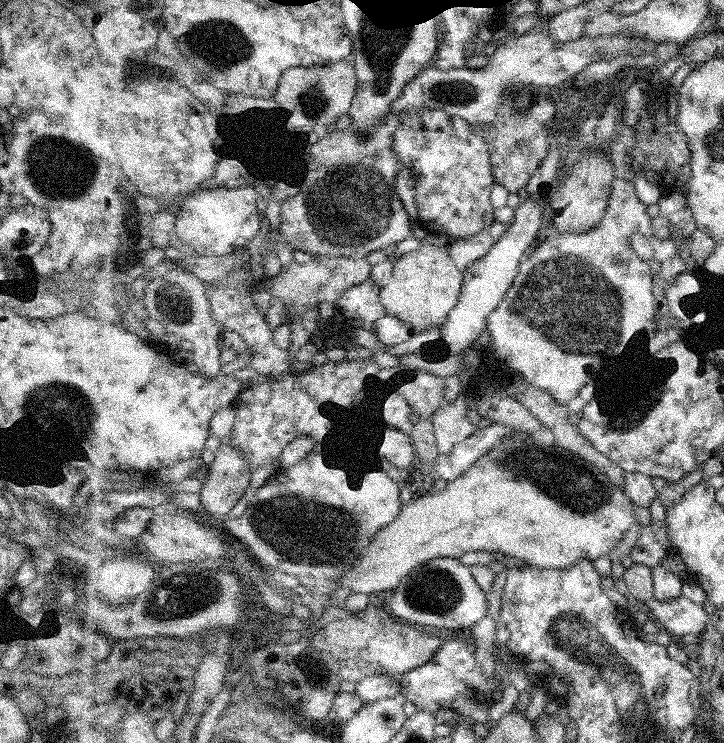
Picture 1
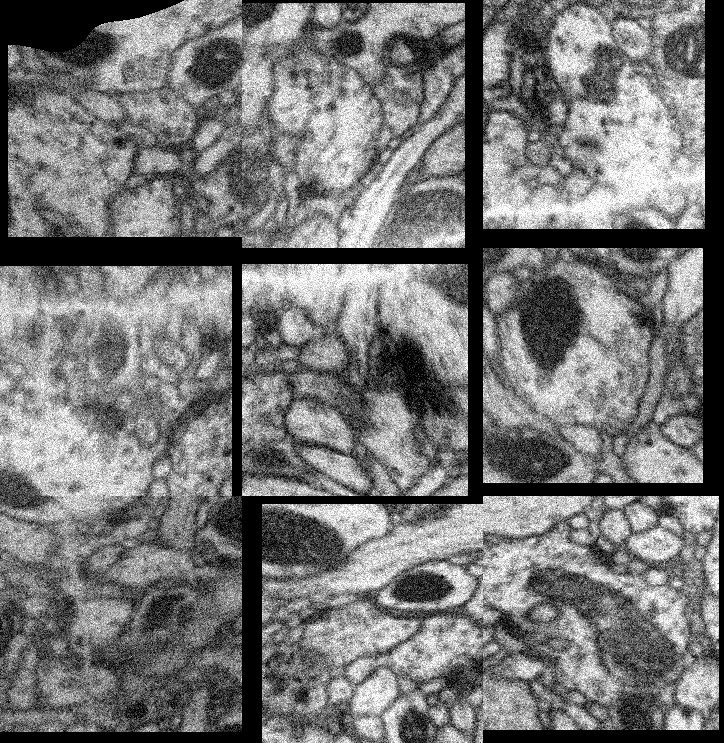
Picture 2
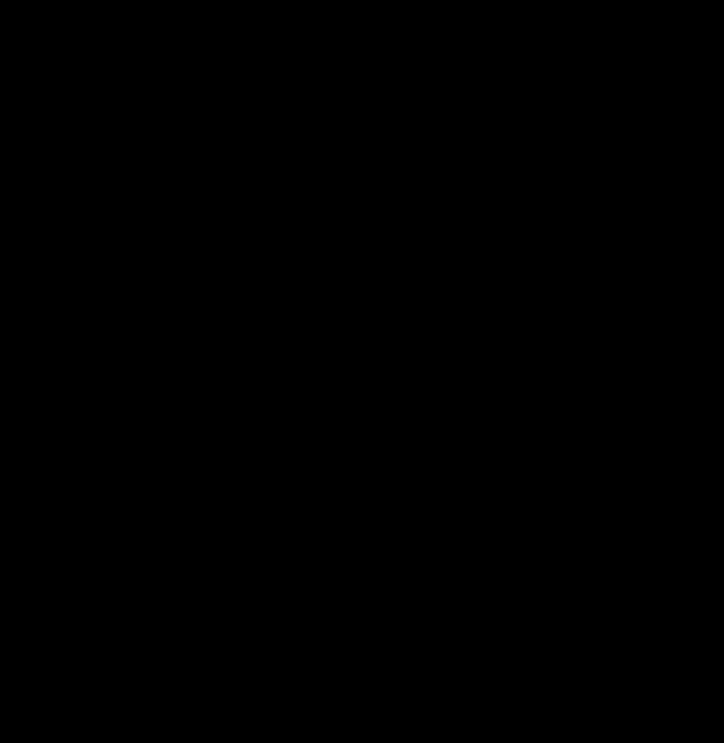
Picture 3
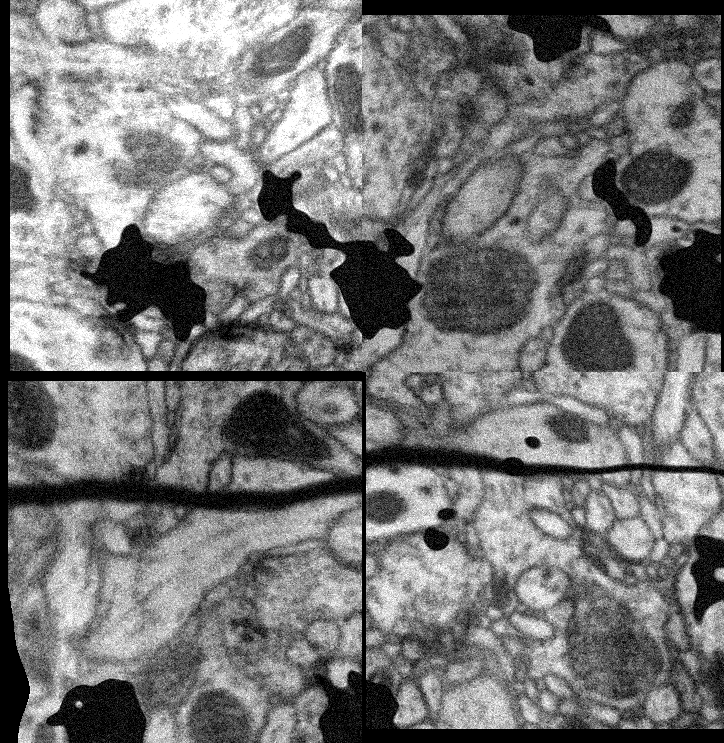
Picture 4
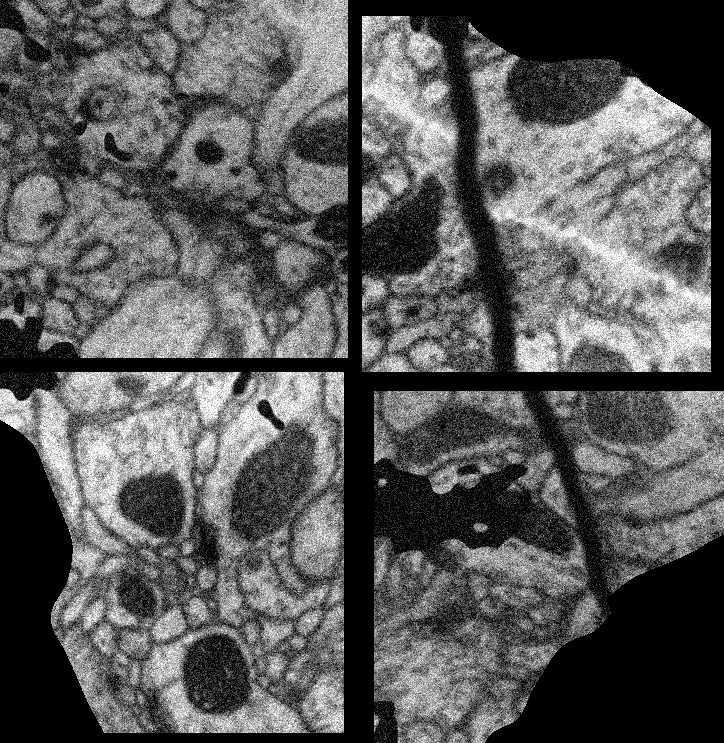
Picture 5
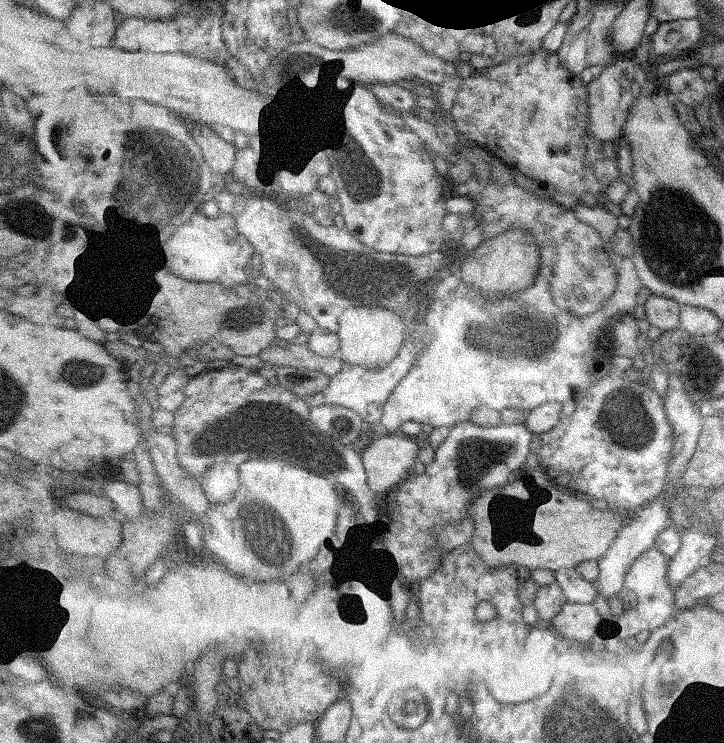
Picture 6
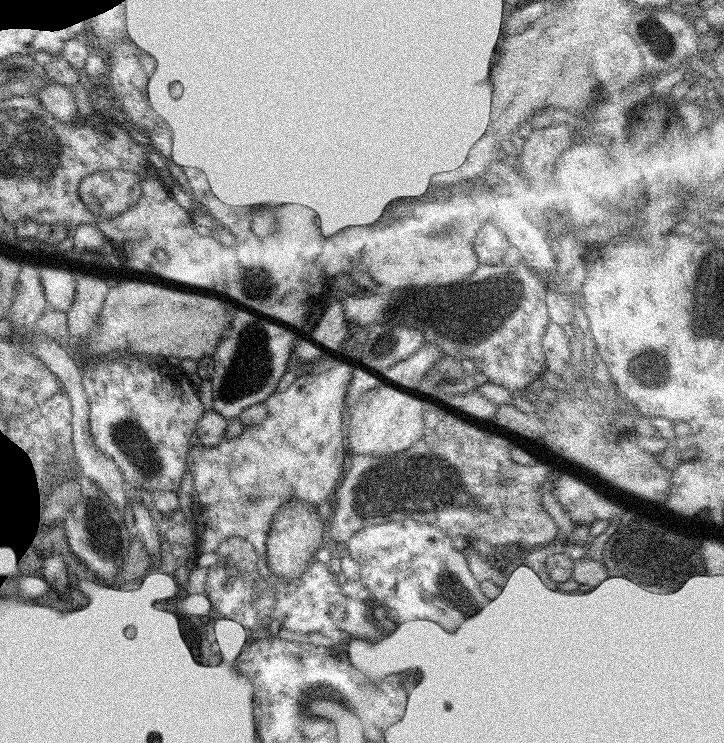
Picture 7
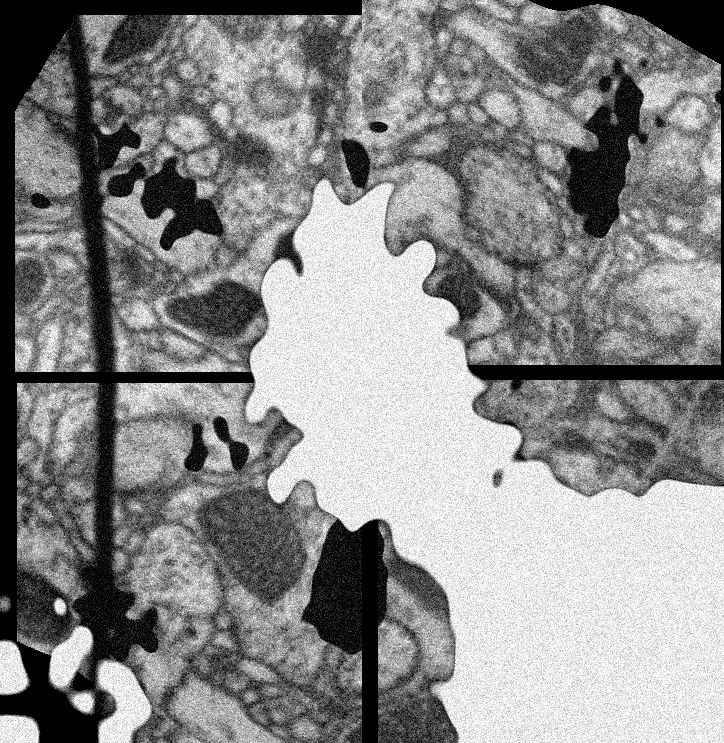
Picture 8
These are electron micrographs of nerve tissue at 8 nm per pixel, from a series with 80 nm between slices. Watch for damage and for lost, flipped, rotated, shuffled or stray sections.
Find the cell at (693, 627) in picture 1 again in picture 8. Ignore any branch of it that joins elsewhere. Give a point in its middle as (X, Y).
(186, 131)

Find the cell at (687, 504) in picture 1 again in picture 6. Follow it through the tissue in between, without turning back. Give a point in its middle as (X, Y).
(648, 577)

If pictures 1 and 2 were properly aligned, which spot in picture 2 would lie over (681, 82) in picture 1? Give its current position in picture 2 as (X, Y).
(552, 24)

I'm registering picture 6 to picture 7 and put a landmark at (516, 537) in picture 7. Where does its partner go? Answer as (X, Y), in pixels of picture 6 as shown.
(288, 211)

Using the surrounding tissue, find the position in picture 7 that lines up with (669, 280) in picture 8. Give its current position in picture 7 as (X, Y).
(536, 46)

